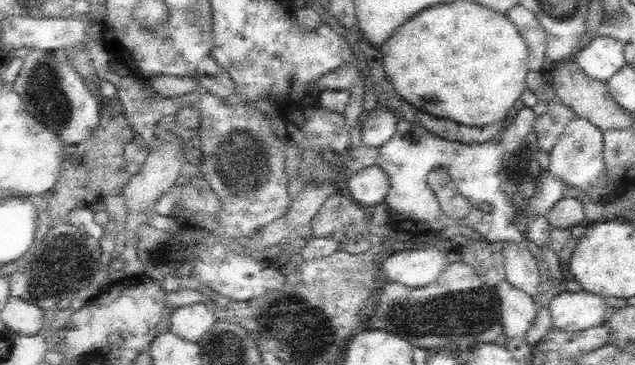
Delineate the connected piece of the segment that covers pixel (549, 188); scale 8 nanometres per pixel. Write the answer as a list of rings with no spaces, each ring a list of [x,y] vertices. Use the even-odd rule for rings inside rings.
[[[549,172],[543,173],[542,176],[536,183],[534,194],[524,203],[529,215],[546,215],[551,207],[563,198],[563,190],[567,188]]]

